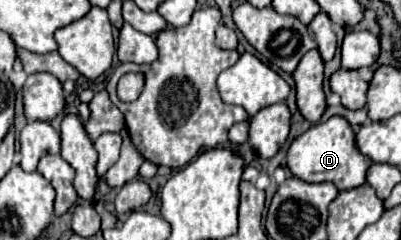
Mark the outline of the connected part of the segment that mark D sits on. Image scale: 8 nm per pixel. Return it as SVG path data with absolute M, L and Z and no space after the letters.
M331 117L325 123L309 127L299 135L287 151L289 171L307 183L333 183L339 191L349 191L365 183L365 171L371 165L371 159L361 155L355 147L355 131L343 117Z

